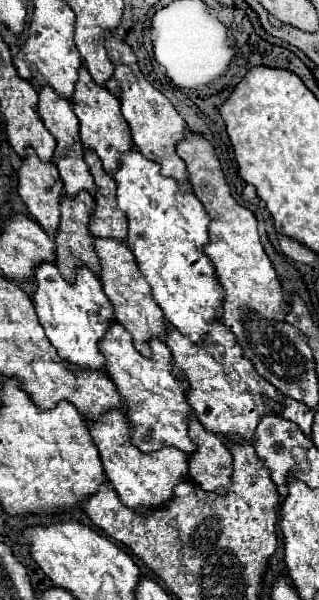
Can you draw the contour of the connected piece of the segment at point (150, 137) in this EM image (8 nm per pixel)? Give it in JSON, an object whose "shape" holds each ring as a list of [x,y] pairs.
{"shape":[[[109,35],[105,39],[105,49],[107,49],[109,61],[113,63],[113,69],[115,69],[113,79],[119,83],[119,89],[121,89],[121,113],[131,127],[131,137],[133,137],[137,151],[143,157],[155,161],[161,167],[163,177],[171,177],[179,185],[187,183],[189,177],[187,177],[185,163],[175,153],[177,141],[181,141],[187,131],[183,117],[175,111],[171,101],[143,77],[143,73],[139,71],[139,65],[137,65],[137,57],[129,49],[129,45],[125,45],[121,39],[117,39],[117,35]]]}

